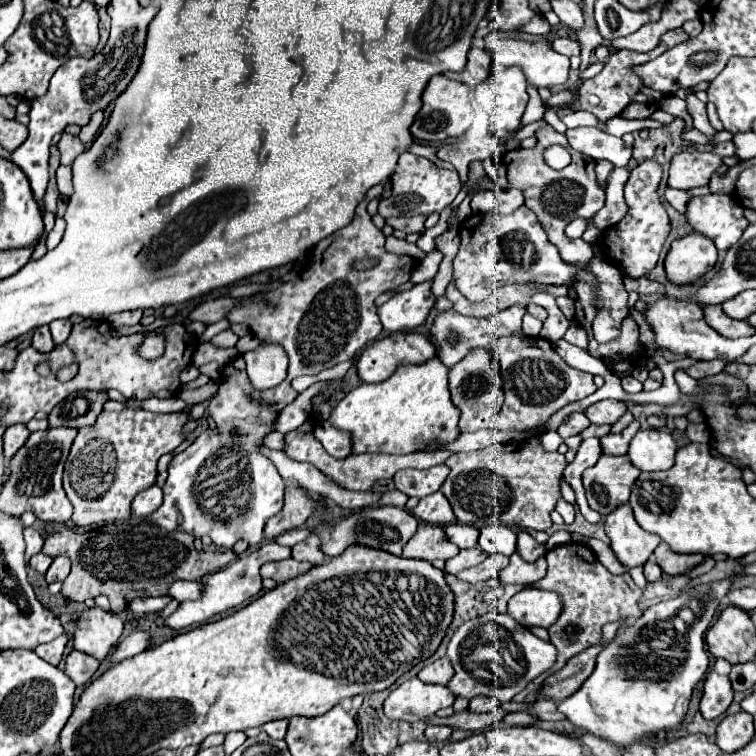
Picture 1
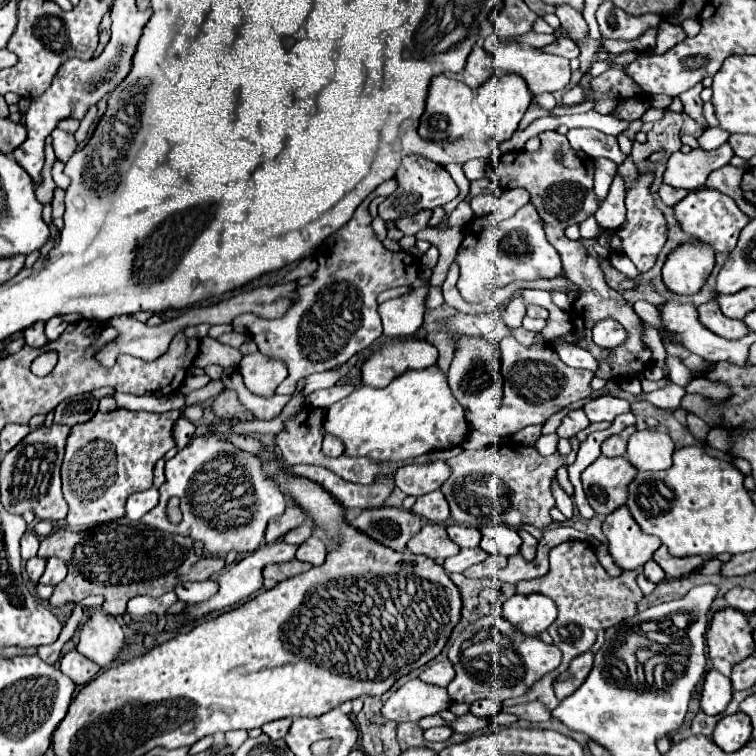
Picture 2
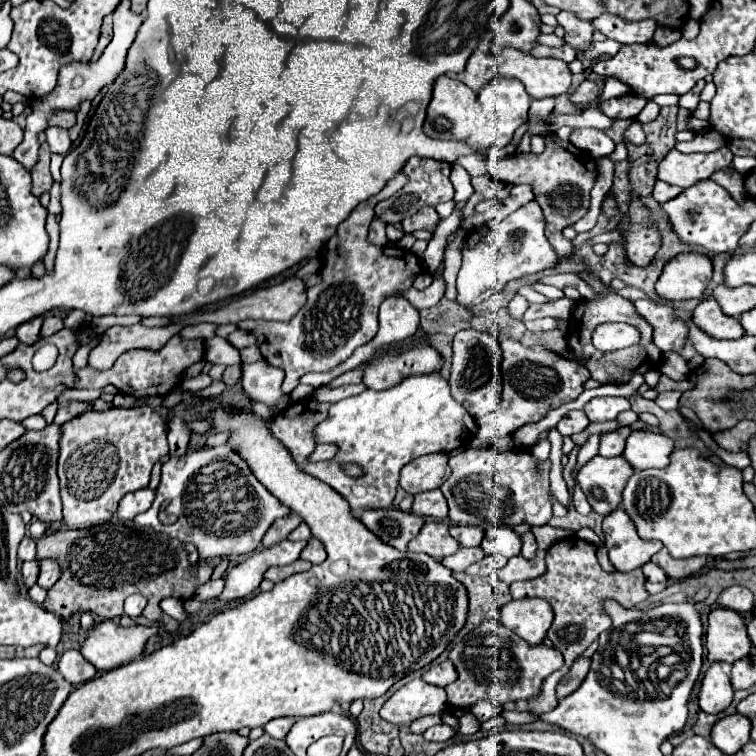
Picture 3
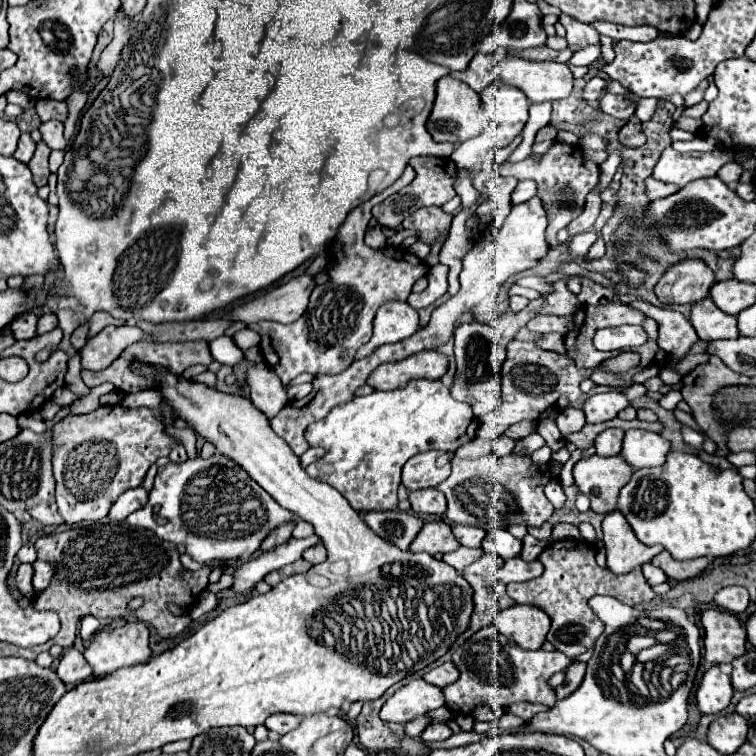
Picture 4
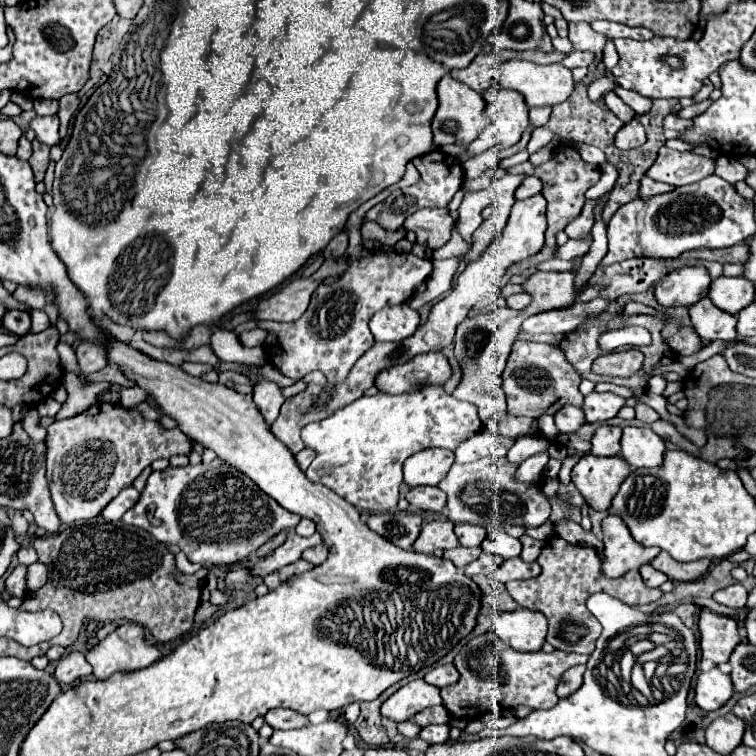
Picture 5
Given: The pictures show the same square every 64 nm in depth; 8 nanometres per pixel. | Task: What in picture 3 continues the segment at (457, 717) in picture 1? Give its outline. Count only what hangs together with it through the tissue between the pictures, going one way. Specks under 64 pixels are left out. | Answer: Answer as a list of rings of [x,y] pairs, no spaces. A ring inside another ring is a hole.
[[[466,712],[464,716],[460,716],[459,721],[459,729],[458,732],[460,734],[476,734],[478,732],[478,728],[480,728],[480,722],[474,718],[474,714],[472,712]]]

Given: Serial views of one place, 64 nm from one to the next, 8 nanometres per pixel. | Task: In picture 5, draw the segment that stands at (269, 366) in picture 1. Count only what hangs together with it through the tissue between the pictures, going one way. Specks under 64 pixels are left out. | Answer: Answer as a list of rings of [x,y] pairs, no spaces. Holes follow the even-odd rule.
[[[256,380],[254,384],[254,402],[258,406],[258,410],[262,412],[264,420],[268,426],[274,424],[280,406],[284,404],[284,396],[280,392],[280,386],[276,386],[274,382],[268,380]]]

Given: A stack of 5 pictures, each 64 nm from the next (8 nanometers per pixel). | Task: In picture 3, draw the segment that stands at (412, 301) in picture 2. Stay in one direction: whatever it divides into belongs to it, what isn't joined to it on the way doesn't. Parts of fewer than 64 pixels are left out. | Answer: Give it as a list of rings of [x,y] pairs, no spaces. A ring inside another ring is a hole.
[[[386,298],[380,306],[380,316],[378,316],[378,332],[376,336],[360,346],[344,364],[340,364],[336,370],[324,372],[324,374],[304,374],[300,382],[310,384],[314,388],[320,388],[322,384],[328,384],[332,378],[340,376],[342,372],[358,366],[364,360],[370,360],[382,346],[398,344],[416,334],[420,326],[418,320],[418,310],[406,300],[406,298]]]

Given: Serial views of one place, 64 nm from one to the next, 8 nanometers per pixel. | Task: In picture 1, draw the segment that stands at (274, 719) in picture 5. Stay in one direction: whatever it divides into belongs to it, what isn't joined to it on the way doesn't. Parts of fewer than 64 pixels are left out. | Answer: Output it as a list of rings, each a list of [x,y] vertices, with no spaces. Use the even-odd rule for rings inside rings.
[[[276,720],[276,722],[268,722],[268,724],[262,726],[262,730],[270,738],[284,738],[286,736],[286,728],[288,728],[288,720]]]

